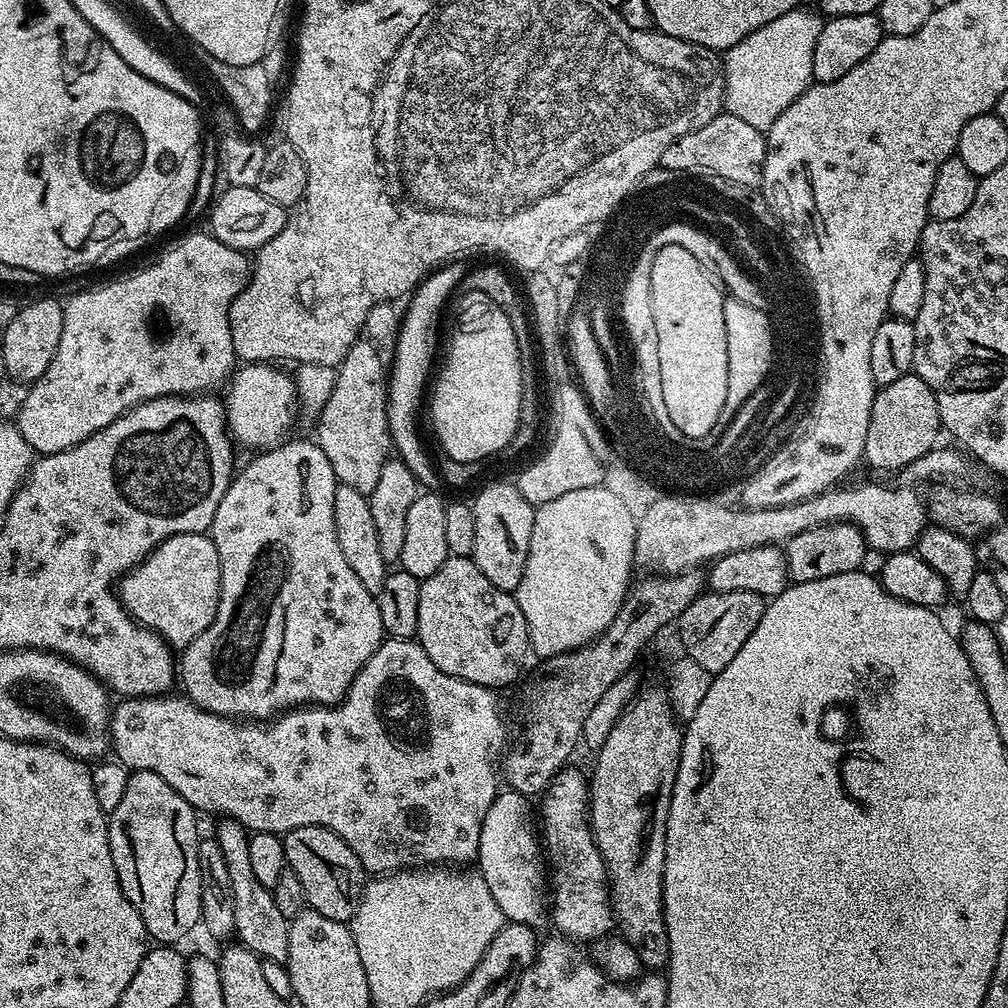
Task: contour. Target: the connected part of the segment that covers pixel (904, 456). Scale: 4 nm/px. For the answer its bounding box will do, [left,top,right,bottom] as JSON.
[862,374,942,473]

